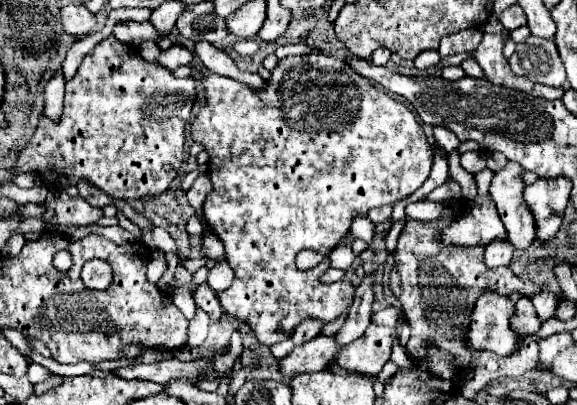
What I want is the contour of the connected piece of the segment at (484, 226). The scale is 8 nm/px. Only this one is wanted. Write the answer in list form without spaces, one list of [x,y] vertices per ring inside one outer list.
[[[486,194],[468,202],[466,212],[450,226],[442,228],[438,238],[442,244],[472,248],[488,246],[492,240],[508,240],[508,234],[504,232],[504,224],[492,204],[492,198]]]

